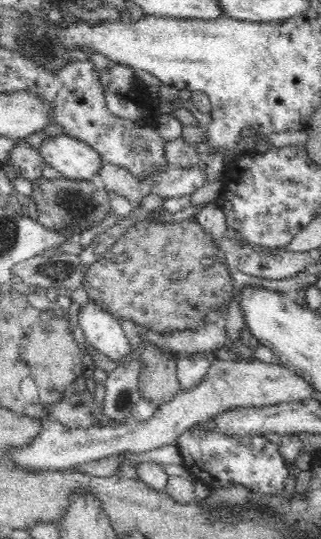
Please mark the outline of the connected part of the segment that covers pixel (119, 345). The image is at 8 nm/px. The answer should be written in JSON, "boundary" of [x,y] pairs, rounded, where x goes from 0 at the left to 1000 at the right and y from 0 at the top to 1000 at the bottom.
{"boundary":[[[293,558],[249,570],[240,596],[271,636],[287,638],[287,644],[321,659],[340,660],[364,677],[374,677],[389,659],[414,651],[377,609],[377,599]]]}

